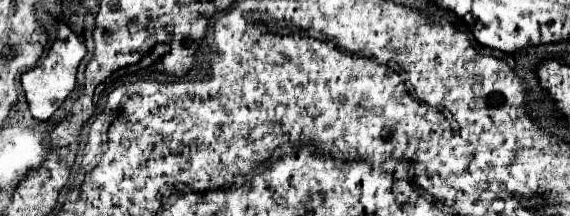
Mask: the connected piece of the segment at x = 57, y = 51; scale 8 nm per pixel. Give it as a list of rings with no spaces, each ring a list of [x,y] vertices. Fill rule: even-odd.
[[[57,21],[57,37],[51,43],[49,53],[46,54],[41,64],[21,77],[21,85],[25,95],[27,95],[27,103],[29,103],[29,109],[31,109],[31,115],[35,121],[47,121],[61,107],[65,97],[73,91],[75,73],[77,73],[77,67],[79,67],[85,53],[87,53],[87,49],[77,39],[77,35],[63,21]]]

